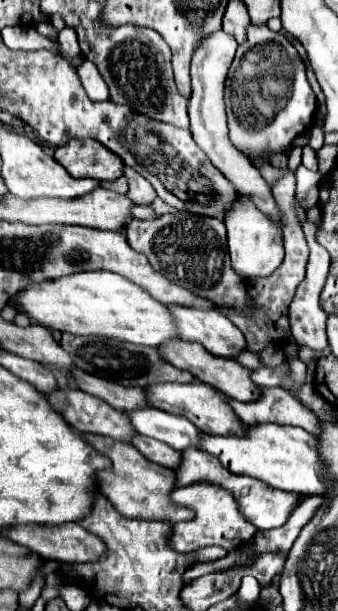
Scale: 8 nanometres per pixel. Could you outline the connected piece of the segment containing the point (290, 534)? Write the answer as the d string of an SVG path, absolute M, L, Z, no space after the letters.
M308 496L304 500L304 504L300 504L298 510L292 512L292 516L288 518L288 522L276 530L258 530L254 540L248 542L248 546L242 546L242 548L236 548L232 552L252 552L252 554L260 554L260 552L266 552L266 550L290 550L294 540L298 538L302 526L310 520L310 514L320 506L322 498L316 498L316 496Z

